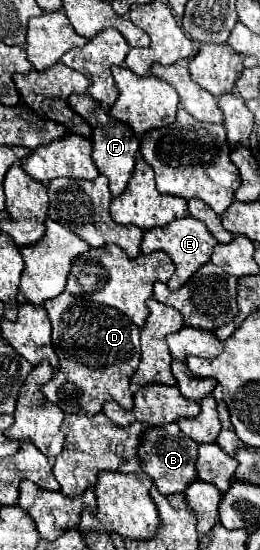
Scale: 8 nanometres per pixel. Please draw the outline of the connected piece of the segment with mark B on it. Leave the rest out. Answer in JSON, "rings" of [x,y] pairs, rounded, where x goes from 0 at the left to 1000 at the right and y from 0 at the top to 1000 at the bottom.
{"rings":[[[646,769],[623,776],[569,776],[546,795],[538,795],[538,813],[531,813],[531,831],[546,842],[546,856],[592,875],[592,885],[623,900],[654,896],[700,896],[731,875],[754,871],[754,816],[762,809],[700,791],[685,769]]]}

